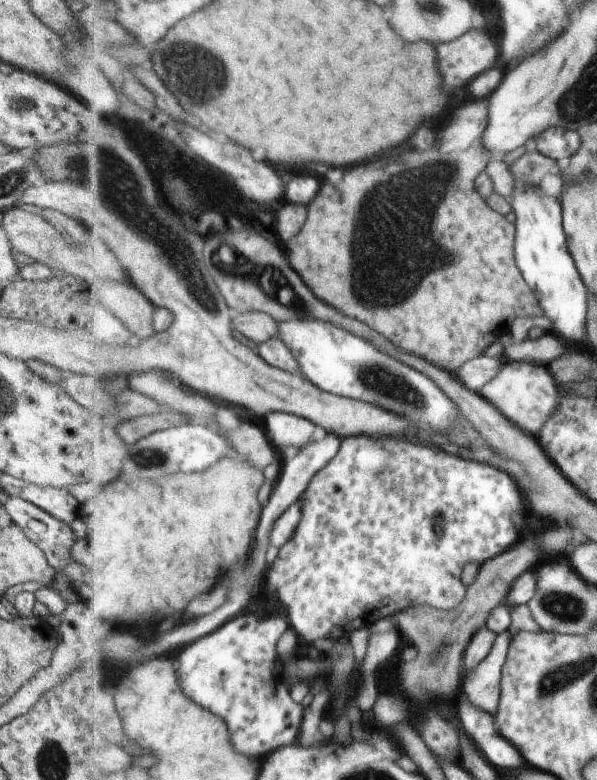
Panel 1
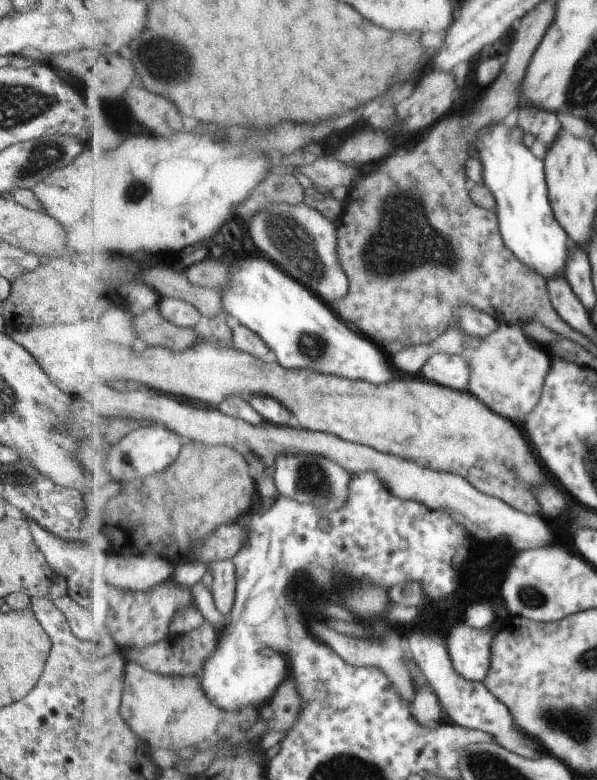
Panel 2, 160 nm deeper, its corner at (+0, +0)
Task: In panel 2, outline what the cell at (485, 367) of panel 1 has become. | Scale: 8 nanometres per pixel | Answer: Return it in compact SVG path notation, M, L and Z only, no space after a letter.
M457 355L431 356L429 362L423 366L421 374L428 381L437 382L439 386L455 388L458 391L469 391L472 382L472 367Z

